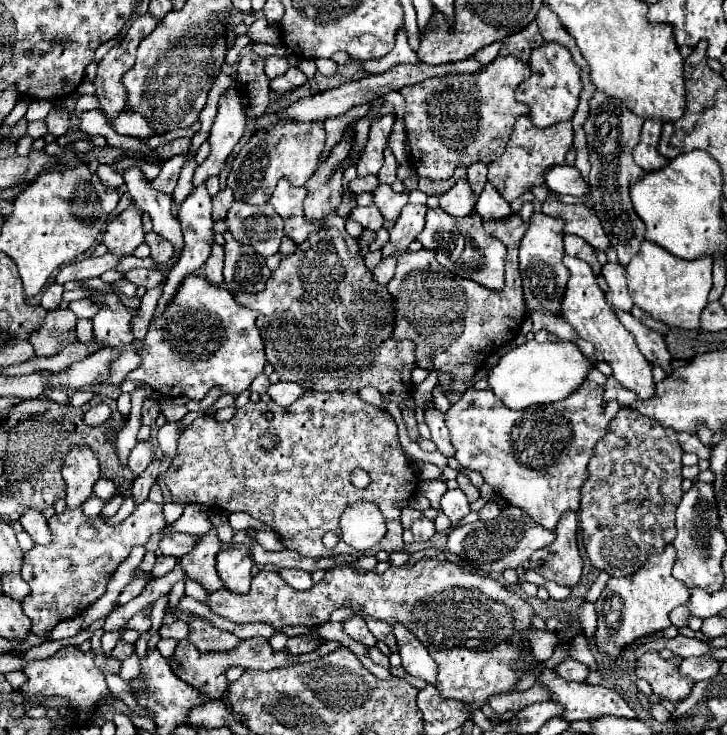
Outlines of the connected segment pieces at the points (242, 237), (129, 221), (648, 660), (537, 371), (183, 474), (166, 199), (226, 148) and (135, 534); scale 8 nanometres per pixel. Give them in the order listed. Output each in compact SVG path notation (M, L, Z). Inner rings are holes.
M233 200L225 220L235 240L251 244L265 258L277 254L283 240L283 220L271 208L271 204L251 206Z
M129 206L125 212L115 216L103 234L103 244L107 244L109 252L127 256L133 254L137 246L145 242L145 230L141 224L141 212L137 206Z
M649 652L637 660L635 674L637 678L647 680L655 694L675 702L675 700L681 700L691 690L691 684L693 684L693 680L679 676L677 672L679 660L681 660L679 656L663 660L657 652Z
M531 340L503 354L499 358L499 364L495 364L489 370L487 380L489 388L507 408L523 410L533 404L549 404L567 398L571 392L575 392L581 386L591 368L593 362L589 362L573 342L541 344L537 340Z
M345 390L345 392L307 392L305 396L301 396L301 398L299 398L297 402L293 402L291 406L279 406L279 404L275 404L273 400L271 400L269 404L265 404L265 402L261 402L261 400L259 400L259 402L249 402L247 406L239 408L239 410L235 412L235 416L233 416L231 420L227 420L227 422L219 422L219 420L215 420L215 418L211 418L211 416L201 416L201 418L197 418L195 422L191 422L191 424L183 430L183 442L179 442L179 446L177 446L177 456L173 458L169 470L165 472L165 484L167 484L167 488L171 490L173 502L177 502L177 504L203 504L203 506L209 506L209 508L215 506L215 508L227 510L227 512L245 512L245 514L249 514L249 516L253 516L253 518L257 518L257 520L273 526L273 530L279 534L279 538L281 538L281 542L283 542L285 548L295 550L295 552L299 552L301 556L325 558L325 556L339 556L339 554L351 554L351 556L357 556L357 554L359 554L357 550L353 550L351 546L347 546L343 540L339 540L339 544L329 550L329 548L323 546L321 538L323 538L323 534L329 532L329 530L331 530L331 532L337 532L337 534L341 536L339 518L341 518L343 510L345 510L349 504L355 504L355 502L361 502L361 500L365 500L365 502L375 502L375 504L379 506L381 514L383 514L383 518L385 518L385 524L387 524L387 532L385 532L385 536L377 542L375 548L385 550L387 554L391 554L391 552L401 552L401 550L405 548L405 542L403 542L403 538L401 538L401 536L403 536L403 526L401 526L401 508L397 506L397 502L413 498L413 494L415 494L415 490L417 490L417 484L419 484L419 476L415 474L411 460L405 456L405 452L403 452L401 444L399 444L399 438L397 438L397 422L393 420L393 416L391 416L387 410L381 410L381 408L377 408L377 406L373 406L373 404L367 404L367 402L359 400L357 392ZM265 410L271 410L271 412L275 414L273 420L267 420L267 418L265 418ZM263 434L271 434L271 436L275 436L275 438L279 440L273 450L261 450L259 438L261 438ZM357 468L365 470L365 472L369 474L369 478L371 478L371 484L369 484L367 488L363 488L363 490L355 488L355 486L351 484L351 480L349 480L351 472L357 470Z
M139 166L123 170L123 180L125 180L125 186L127 186L131 198L135 200L135 204L151 216L155 232L159 232L159 234L163 234L163 238L171 240L175 250L181 250L183 234L181 234L181 226L179 226L177 218L173 218L173 214L171 214L171 196L161 190L155 190L151 186L151 180L145 178L145 174L141 172Z
M233 80L233 86L219 100L219 112L215 116L213 128L207 138L211 144L211 152L207 160L197 166L195 176L193 176L193 186L203 184L209 176L217 176L221 172L223 162L227 160L227 156L231 154L239 138L243 136L245 120L247 116L243 114L243 106L241 106L235 80Z
M151 500L137 505L131 515L115 528L99 518L87 518L81 508L67 508L63 514L53 514L49 518L53 542L49 546L35 544L29 552L25 552L21 572L23 580L31 586L31 594L21 602L23 610L27 610L27 616L33 620L31 632L39 638L47 638L61 620L73 618L75 614L79 616L85 608L99 600L105 594L107 582L117 572L119 564L125 562L131 548L145 544L149 536L161 530L165 524L163 508Z

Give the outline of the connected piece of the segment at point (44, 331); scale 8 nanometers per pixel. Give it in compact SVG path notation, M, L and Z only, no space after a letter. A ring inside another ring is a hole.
M69 308L47 312L43 326L39 326L29 334L29 342L35 348L35 356L57 354L61 348L59 338L65 340L75 338L75 324L77 324L77 316Z

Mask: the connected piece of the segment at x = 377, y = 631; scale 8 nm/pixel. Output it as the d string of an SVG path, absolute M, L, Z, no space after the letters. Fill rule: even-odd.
M361 616L361 618L365 620L365 624L369 626L371 634L373 634L377 640L385 642L385 644L391 648L391 652L397 652L397 644L395 644L395 636L393 636L393 632L391 632L391 624L381 622L381 620L375 620L375 618L371 618L371 616Z

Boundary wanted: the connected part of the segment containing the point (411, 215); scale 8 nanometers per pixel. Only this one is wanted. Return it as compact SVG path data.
M407 204L399 218L395 228L391 230L391 238L389 242L383 246L383 258L395 256L399 258L403 252L407 252L407 246L419 236L419 232L423 230L423 216L427 212L427 206L417 206L417 204Z

